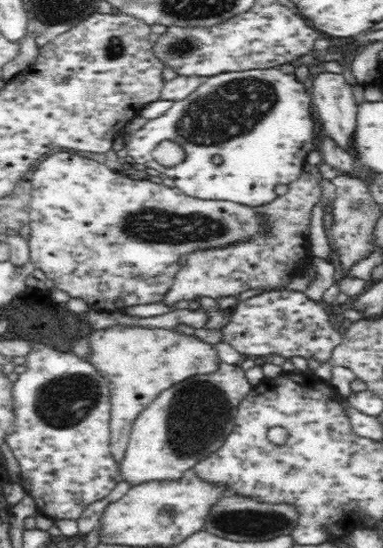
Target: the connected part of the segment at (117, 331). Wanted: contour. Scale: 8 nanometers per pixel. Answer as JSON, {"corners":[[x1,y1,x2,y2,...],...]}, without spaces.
{"corners":[[113,325,88,334,88,361,106,378,110,392,110,449,117,464,124,457,133,422,158,394,197,374,213,374,223,363,215,346,195,335,153,326]]}

